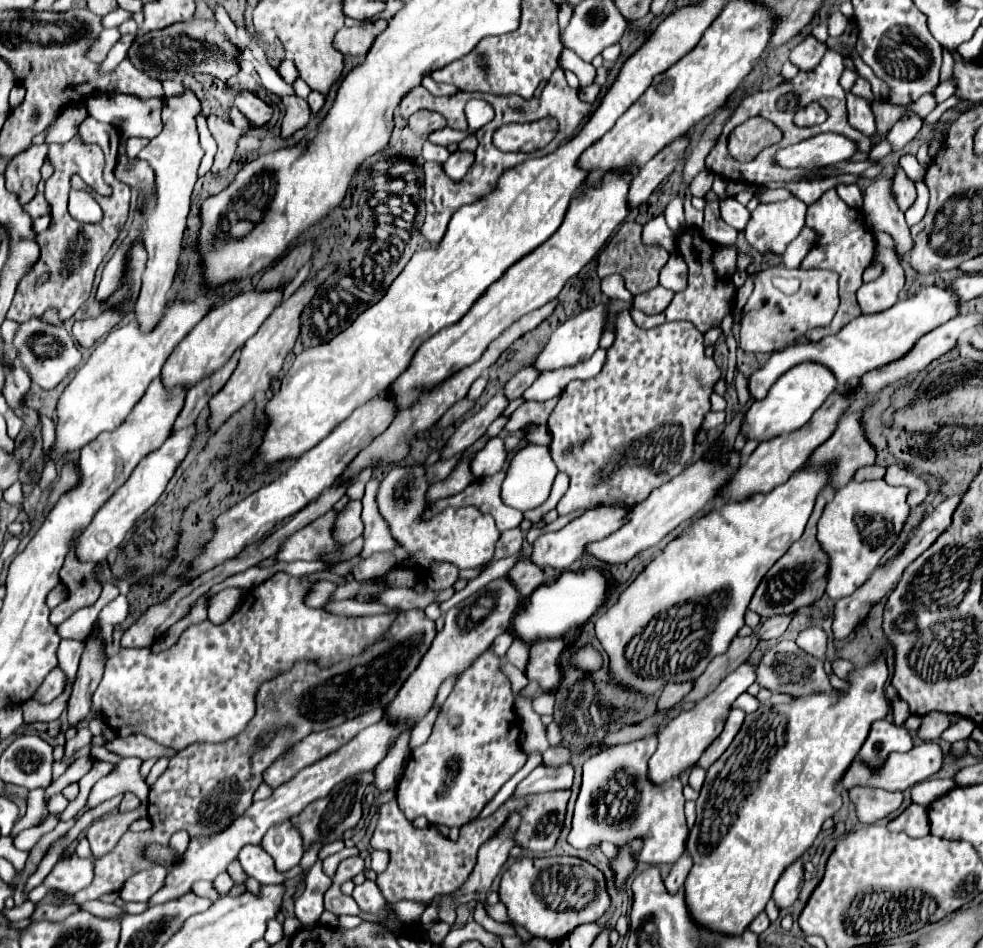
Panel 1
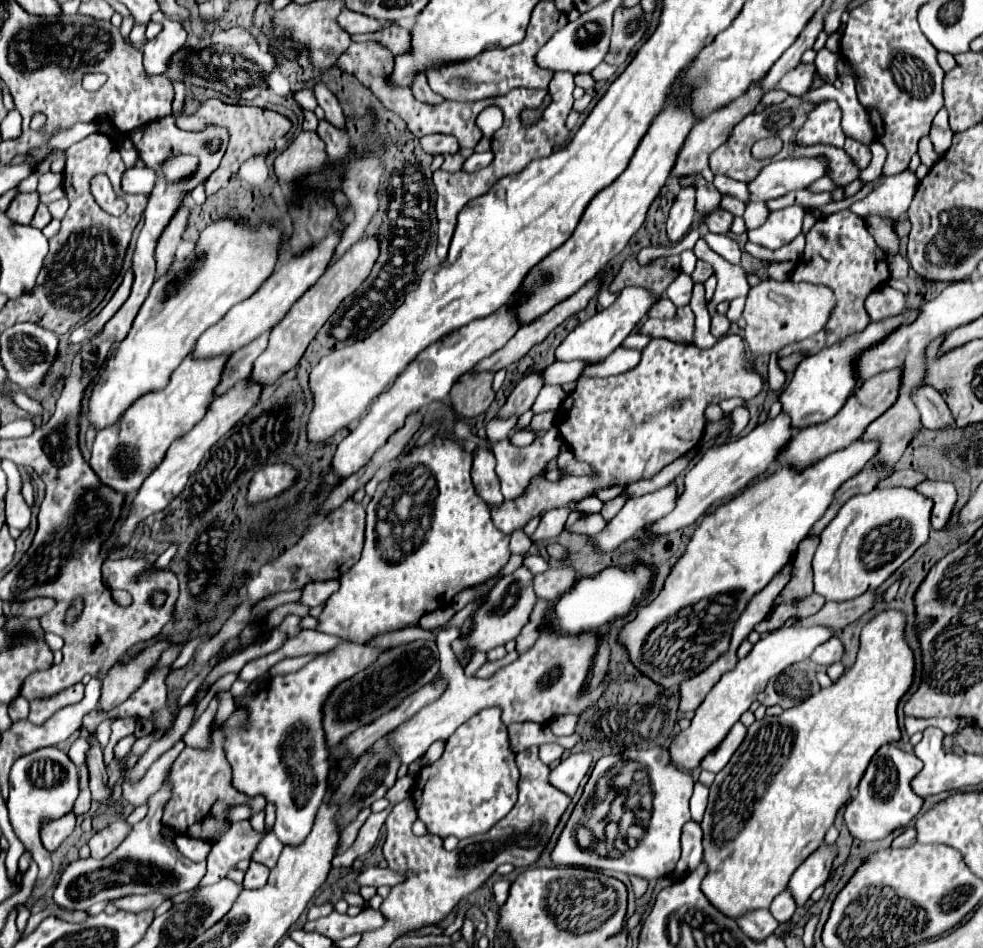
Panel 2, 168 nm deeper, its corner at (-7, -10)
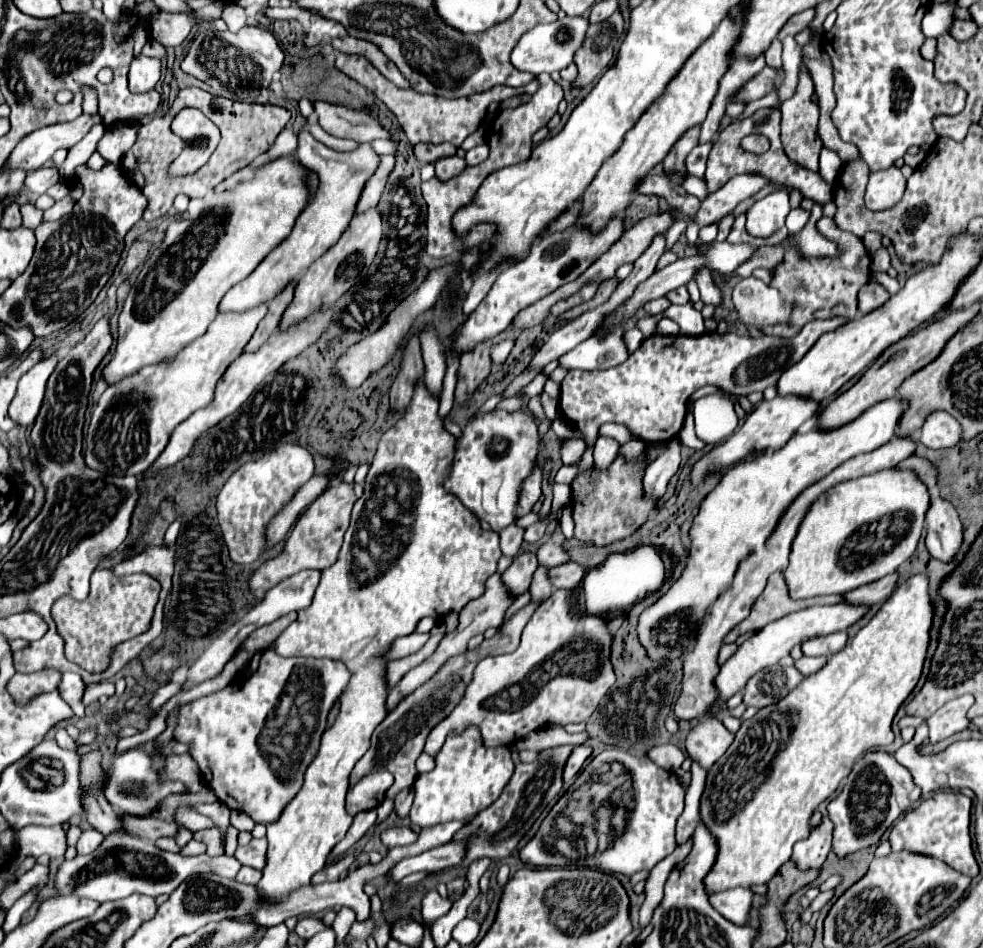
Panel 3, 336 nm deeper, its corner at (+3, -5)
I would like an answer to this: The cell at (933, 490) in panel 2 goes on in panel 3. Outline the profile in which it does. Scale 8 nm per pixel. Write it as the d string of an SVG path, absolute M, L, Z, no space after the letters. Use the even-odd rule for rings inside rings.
M931 497L925 515L925 525L927 525L925 545L929 553L941 561L949 561L957 553L963 537L963 527L951 501L943 497Z

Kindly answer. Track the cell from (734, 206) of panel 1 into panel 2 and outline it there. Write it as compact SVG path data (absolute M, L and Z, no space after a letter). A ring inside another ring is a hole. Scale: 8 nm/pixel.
M717 210L717 212L711 212L709 216L705 216L705 220L699 220L699 222L705 224L709 232L729 234L729 226L733 222L733 214L729 214L727 210Z

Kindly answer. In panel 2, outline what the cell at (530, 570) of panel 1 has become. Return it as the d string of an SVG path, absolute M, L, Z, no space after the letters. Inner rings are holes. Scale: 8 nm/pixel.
M571 566L565 568L553 568L547 570L545 574L535 576L535 594L543 600L555 602L559 600L565 592L569 592L577 582L577 572Z

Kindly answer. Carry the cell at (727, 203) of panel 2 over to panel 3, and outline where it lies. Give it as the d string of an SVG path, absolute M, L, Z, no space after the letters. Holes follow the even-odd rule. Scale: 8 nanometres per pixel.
M693 175L687 177L687 183L683 183L683 189L685 189L687 193L699 197L699 199L707 199L707 197L709 197L709 189L707 189L705 179L697 179L697 177L693 177Z

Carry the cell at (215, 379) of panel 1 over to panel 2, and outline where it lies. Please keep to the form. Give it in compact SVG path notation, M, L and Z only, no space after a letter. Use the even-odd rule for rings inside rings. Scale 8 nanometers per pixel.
M269 332L261 334L257 340L249 342L245 348L237 350L229 362L227 362L227 368L223 372L223 380L221 384L217 386L217 396L221 396L225 390L229 390L233 384L245 380L251 370L253 370L253 362L257 360L257 356L267 348L267 340L269 340Z

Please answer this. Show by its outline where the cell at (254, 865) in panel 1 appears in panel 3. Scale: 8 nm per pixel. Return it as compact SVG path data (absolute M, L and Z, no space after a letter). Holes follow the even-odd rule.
M241 867L241 871L235 877L235 881L247 883L247 885L255 885L255 883L259 883L259 879L261 879L261 871L253 869L253 867Z

